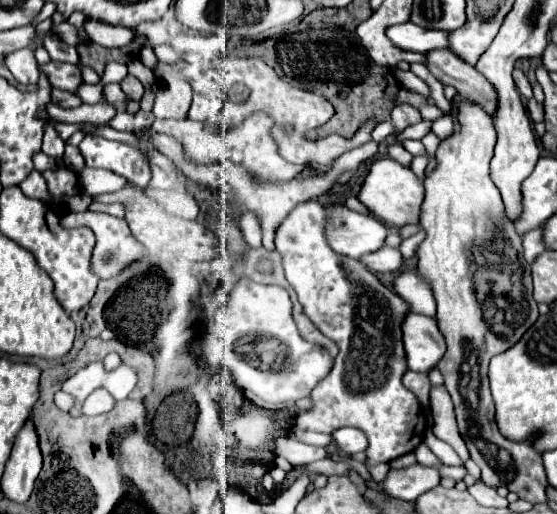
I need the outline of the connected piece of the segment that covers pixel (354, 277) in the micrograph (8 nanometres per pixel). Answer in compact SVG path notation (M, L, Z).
M315 201L299 203L285 221L277 227L275 233L275 251L283 259L283 269L289 285L295 289L299 303L305 309L305 315L313 321L313 325L329 339L333 339L339 347L337 361L333 363L331 373L317 383L311 391L313 407L305 413L297 415L297 427L305 431L333 433L339 427L357 427L367 435L367 467L377 463L389 463L405 453L411 453L425 435L425 417L421 413L417 397L403 387L401 377L407 371L403 343L401 343L401 321L407 313L407 305L387 289L371 271L361 267L357 259L349 259L337 255L329 249L323 237L323 219L325 211Z

